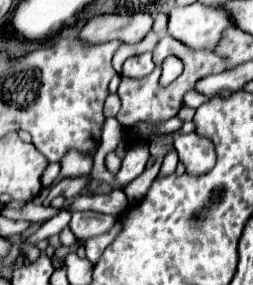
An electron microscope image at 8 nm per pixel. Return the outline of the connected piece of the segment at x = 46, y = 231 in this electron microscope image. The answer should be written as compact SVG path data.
M61 210L57 216L53 216L51 220L43 222L37 232L33 232L29 238L25 238L25 244L27 244L27 246L35 246L39 240L51 238L51 236L59 234L63 228L68 227L69 220L71 220L71 212L69 212L69 210Z

